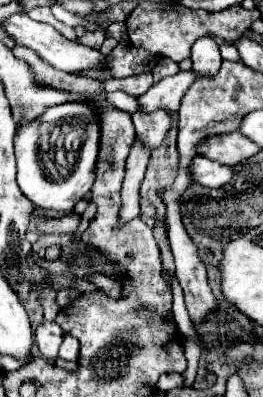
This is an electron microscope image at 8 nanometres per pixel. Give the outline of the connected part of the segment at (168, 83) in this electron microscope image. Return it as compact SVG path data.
M180 71L174 77L166 77L160 83L154 83L146 95L138 97L138 109L142 113L150 113L154 109L178 111L180 99L192 81L196 81L194 71Z

